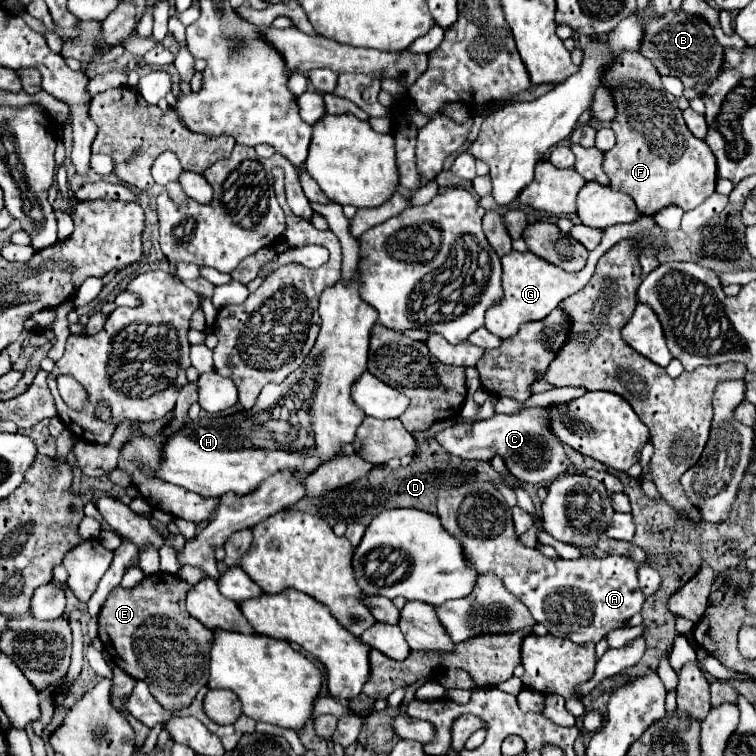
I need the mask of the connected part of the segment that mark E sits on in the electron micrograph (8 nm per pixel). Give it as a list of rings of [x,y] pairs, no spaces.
[[[159,572],[145,576],[135,588],[113,588],[99,612],[99,638],[113,662],[131,678],[147,682],[151,694],[169,710],[189,706],[197,692],[209,682],[209,640],[213,634],[185,610],[189,590],[191,586],[179,576]]]

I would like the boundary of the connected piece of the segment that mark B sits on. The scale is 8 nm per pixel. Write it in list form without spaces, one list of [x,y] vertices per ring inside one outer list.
[[[669,12],[663,18],[653,20],[653,24],[649,24],[649,28],[645,30],[641,54],[653,62],[659,74],[677,76],[683,82],[683,86],[691,88],[699,82],[717,76],[721,68],[723,48],[717,44],[717,40],[707,40],[711,36],[711,28],[705,26],[705,20],[701,20],[699,16],[689,16],[685,12]]]

